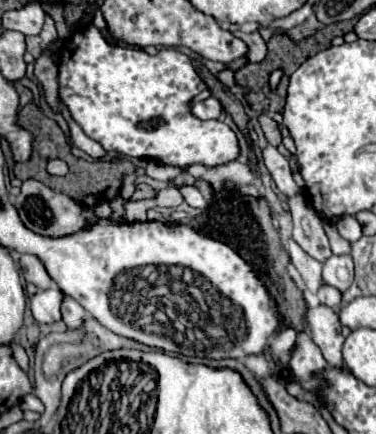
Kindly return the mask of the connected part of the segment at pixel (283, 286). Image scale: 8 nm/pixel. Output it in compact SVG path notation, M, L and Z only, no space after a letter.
M231 187L221 193L215 191L213 201L207 205L205 211L199 213L197 221L199 221L197 231L201 231L203 235L207 235L207 231L209 231L209 235L213 239L233 247L233 251L237 251L253 267L257 277L261 277L265 281L265 285L269 287L269 295L277 305L279 331L283 331L285 327L293 327L297 333L305 331L307 329L307 323L305 323L307 303L305 303L303 291L297 287L297 283L293 281L293 277L287 271L287 265L291 259L289 259L289 253L285 251L285 247L281 245L279 231L273 227L267 199L265 197L249 199L245 195L239 195L237 187Z

